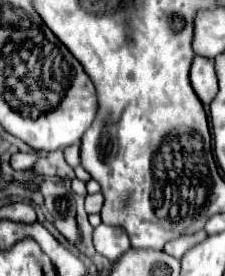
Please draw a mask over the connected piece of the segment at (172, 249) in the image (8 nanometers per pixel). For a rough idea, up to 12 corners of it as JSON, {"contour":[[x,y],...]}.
{"contour":[[205,230],[181,236],[165,246],[165,252],[179,260],[193,244],[207,236]]}

